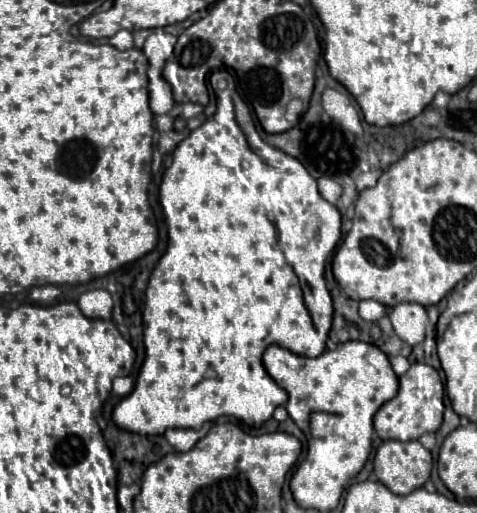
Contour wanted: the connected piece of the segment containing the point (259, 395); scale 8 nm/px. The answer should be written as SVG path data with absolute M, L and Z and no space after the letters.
M218 69L210 77L210 85L218 99L218 109L213 117L202 127L194 129L184 141L178 143L174 151L172 165L164 171L160 183L160 205L164 209L166 225L168 225L168 247L160 257L156 269L150 275L146 289L146 309L144 309L144 347L146 359L138 373L136 385L132 393L128 393L112 411L112 419L120 429L140 433L140 435L162 435L170 427L188 427L200 429L206 421L214 421L216 417L236 417L248 427L260 427L268 421L278 405L288 401L288 393L280 389L274 379L266 373L262 365L262 353L268 345L280 345L302 357L318 357L326 348L326 339L332 326L333 302L327 289L326 276L331 273L332 257L340 241L340 212L332 203L322 199L316 187L316 179L304 169L304 165L286 155L284 151L264 143L256 133L252 111L246 101L240 99L234 87L234 79L228 71Z

